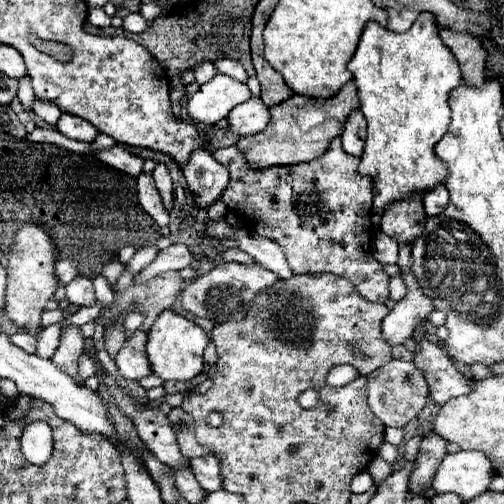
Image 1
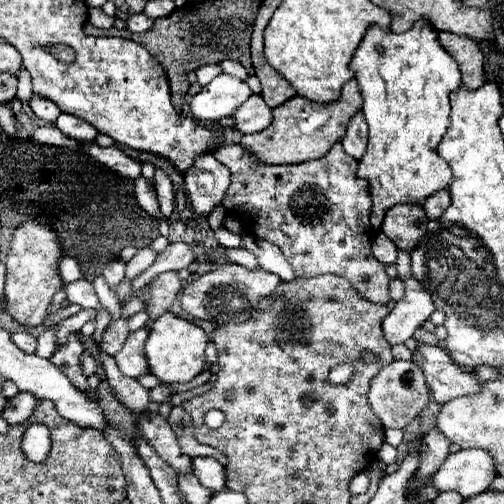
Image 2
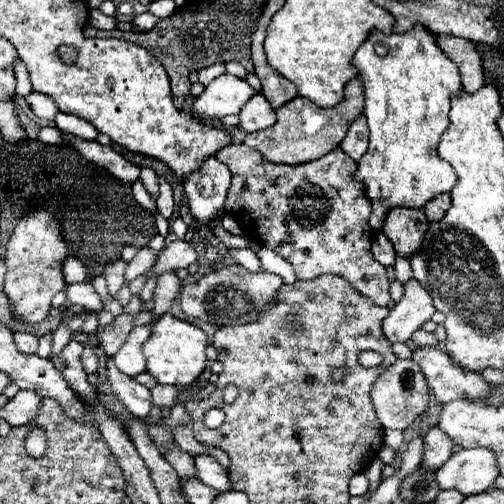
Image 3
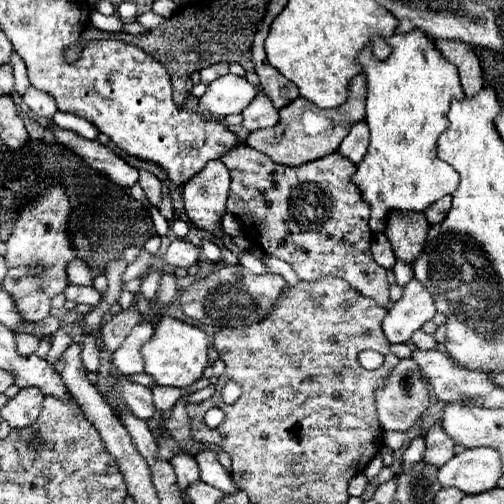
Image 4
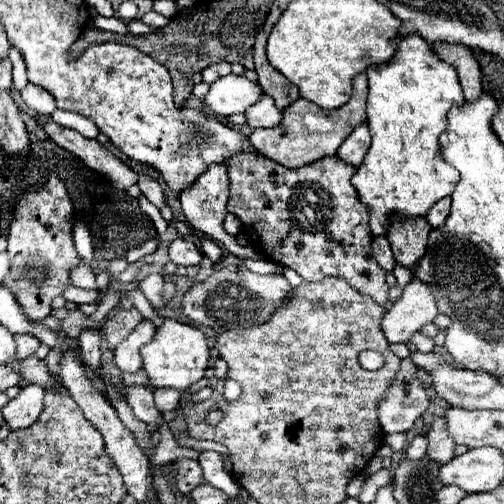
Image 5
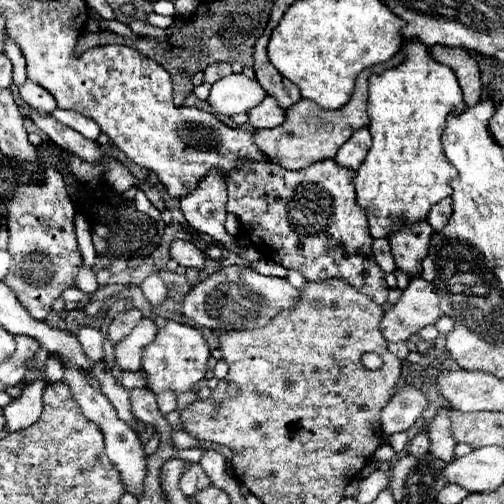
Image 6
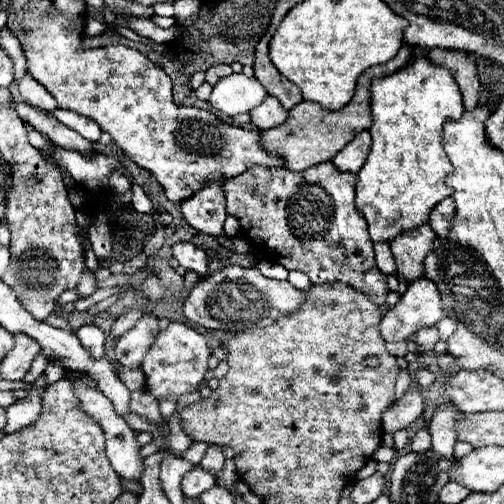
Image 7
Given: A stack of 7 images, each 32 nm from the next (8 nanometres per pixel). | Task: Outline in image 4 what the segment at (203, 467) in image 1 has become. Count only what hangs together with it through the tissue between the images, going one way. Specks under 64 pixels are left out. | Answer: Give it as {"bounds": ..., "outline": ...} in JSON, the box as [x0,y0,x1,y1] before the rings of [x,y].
{"bounds":[196,450,236,494],"outline":[[[204,450],[196,456],[196,462],[200,466],[200,476],[202,476],[202,482],[222,490],[224,494],[232,494],[236,492],[236,484],[232,484],[232,478],[230,474],[226,472],[226,468],[218,462],[218,454],[212,452],[212,450]]]}

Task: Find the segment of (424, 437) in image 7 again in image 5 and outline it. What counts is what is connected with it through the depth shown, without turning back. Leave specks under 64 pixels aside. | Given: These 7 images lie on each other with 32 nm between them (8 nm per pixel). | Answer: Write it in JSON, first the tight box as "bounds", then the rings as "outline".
{"bounds":[406,436,428,460],"outline":[[[416,436],[410,446],[406,448],[406,458],[410,460],[420,460],[424,454],[426,454],[426,448],[428,448],[428,438],[426,436]]]}

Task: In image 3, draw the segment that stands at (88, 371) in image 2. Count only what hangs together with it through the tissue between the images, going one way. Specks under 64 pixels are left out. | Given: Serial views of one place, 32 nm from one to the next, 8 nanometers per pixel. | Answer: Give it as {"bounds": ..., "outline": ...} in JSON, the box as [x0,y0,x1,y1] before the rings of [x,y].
{"bounds":[81,344,99,374],"outline":[[[92,344],[86,346],[81,355],[81,361],[87,374],[95,373],[99,364],[97,347],[92,346]]]}

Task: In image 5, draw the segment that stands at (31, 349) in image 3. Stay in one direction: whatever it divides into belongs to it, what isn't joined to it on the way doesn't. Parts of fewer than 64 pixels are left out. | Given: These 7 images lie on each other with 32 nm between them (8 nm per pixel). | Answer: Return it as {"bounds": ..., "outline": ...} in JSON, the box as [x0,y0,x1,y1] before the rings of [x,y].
{"bounds":[16,334,40,360],"outline":[[[18,334],[16,336],[16,344],[18,344],[18,348],[16,348],[16,360],[24,360],[24,358],[32,356],[38,350],[40,340],[36,340],[34,336],[28,336],[28,334]]]}

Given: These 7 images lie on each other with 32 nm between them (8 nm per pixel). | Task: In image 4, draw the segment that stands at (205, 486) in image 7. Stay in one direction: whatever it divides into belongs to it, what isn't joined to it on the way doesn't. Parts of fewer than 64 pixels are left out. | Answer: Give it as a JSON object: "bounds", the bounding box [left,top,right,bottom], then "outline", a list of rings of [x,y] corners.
{"bounds":[170,454,200,492],"outline":[[[180,454],[180,456],[174,456],[172,460],[170,460],[170,464],[174,466],[174,470],[176,470],[176,476],[178,476],[178,488],[182,490],[182,492],[186,492],[188,490],[188,486],[190,484],[194,484],[194,482],[200,482],[200,468],[198,468],[198,464],[196,464],[196,460],[194,458],[190,458],[190,456],[186,456],[186,454]]]}

